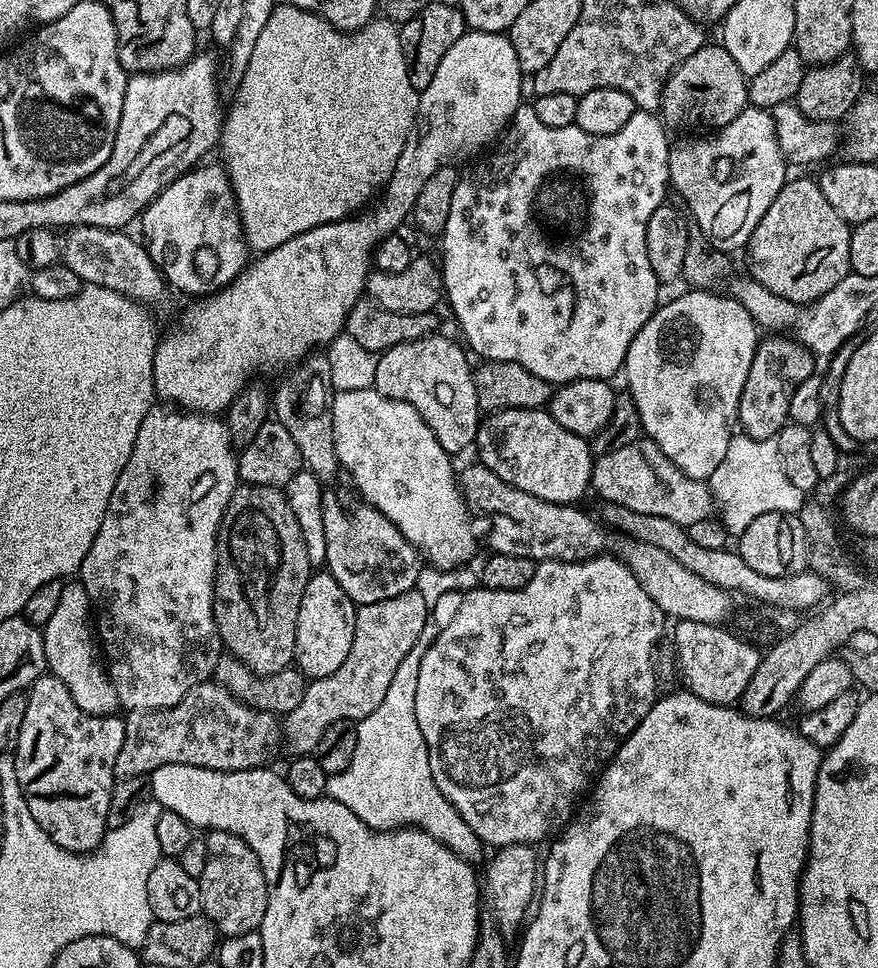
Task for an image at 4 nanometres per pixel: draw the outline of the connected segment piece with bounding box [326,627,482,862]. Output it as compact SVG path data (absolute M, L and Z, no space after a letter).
M431 627L424 628L414 642L414 650L402 658L394 682L386 690L386 698L365 720L356 724L357 746L353 758L341 773L328 778L327 799L342 802L346 810L358 814L366 826L380 832L391 832L397 828L421 828L426 834L438 838L454 854L466 861L476 862L482 849L482 841L470 826L454 810L454 806L438 790L434 774L430 774L430 754L422 730L418 730L418 714L414 714L414 698L418 695L418 666L422 654L436 640Z

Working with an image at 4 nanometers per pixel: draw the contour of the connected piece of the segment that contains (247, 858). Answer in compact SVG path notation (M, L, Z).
M209 831L206 836L206 870L202 870L198 879L203 915L212 921L221 937L250 934L259 929L262 918L266 918L268 887L266 878L262 874L262 866L254 854L254 850L250 850L250 846L246 846L246 842L242 838L229 832Z

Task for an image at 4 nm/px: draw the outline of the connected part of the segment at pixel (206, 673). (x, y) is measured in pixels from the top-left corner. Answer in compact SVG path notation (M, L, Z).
M153 406L146 414L146 418L142 418L142 426L138 426L138 438L134 438L134 450L130 450L130 459L127 460L126 466L122 466L118 482L114 482L114 494L110 494L106 518L102 518L102 526L98 526L98 538L94 538L94 546L90 546L90 554L86 554L78 573L79 583L83 584L92 603L94 628L98 633L108 676L112 679L112 685L118 694L121 709L128 712L145 712L169 708L182 702L182 698L186 698L186 694L190 694L194 686L213 679L216 664L222 655L218 626L214 622L216 536L220 533L224 511L236 487L238 487L238 456L234 451L227 423L223 419L195 410L181 410L175 406Z

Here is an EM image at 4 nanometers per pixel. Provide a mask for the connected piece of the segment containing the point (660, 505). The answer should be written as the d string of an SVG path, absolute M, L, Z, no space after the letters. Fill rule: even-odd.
M647 438L636 439L621 449L596 456L590 488L601 496L601 501L621 504L638 510L638 514L658 514L658 518L670 518L670 522L685 526L709 519L714 512L709 485L682 474L682 470L662 454L659 446Z

